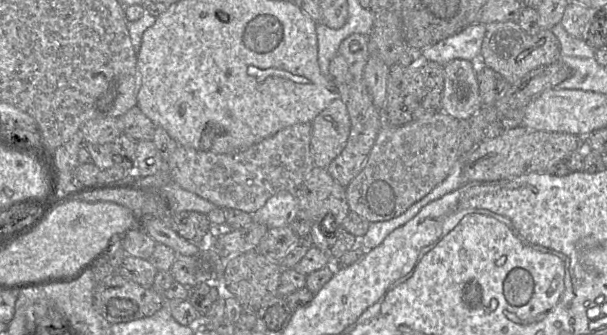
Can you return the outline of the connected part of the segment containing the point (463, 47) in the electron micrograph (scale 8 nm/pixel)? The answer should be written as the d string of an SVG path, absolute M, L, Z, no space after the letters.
M475 22L458 34L421 50L424 60L446 66L456 59L479 62L486 25Z

